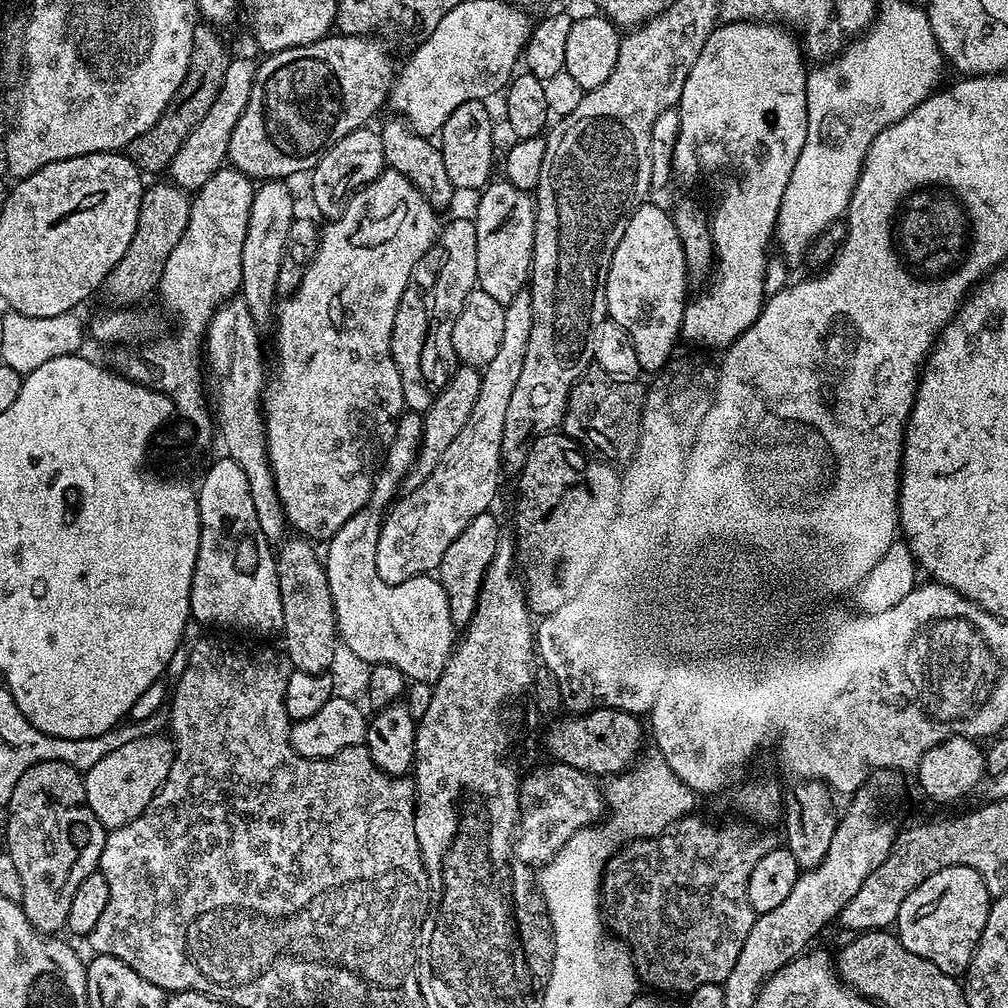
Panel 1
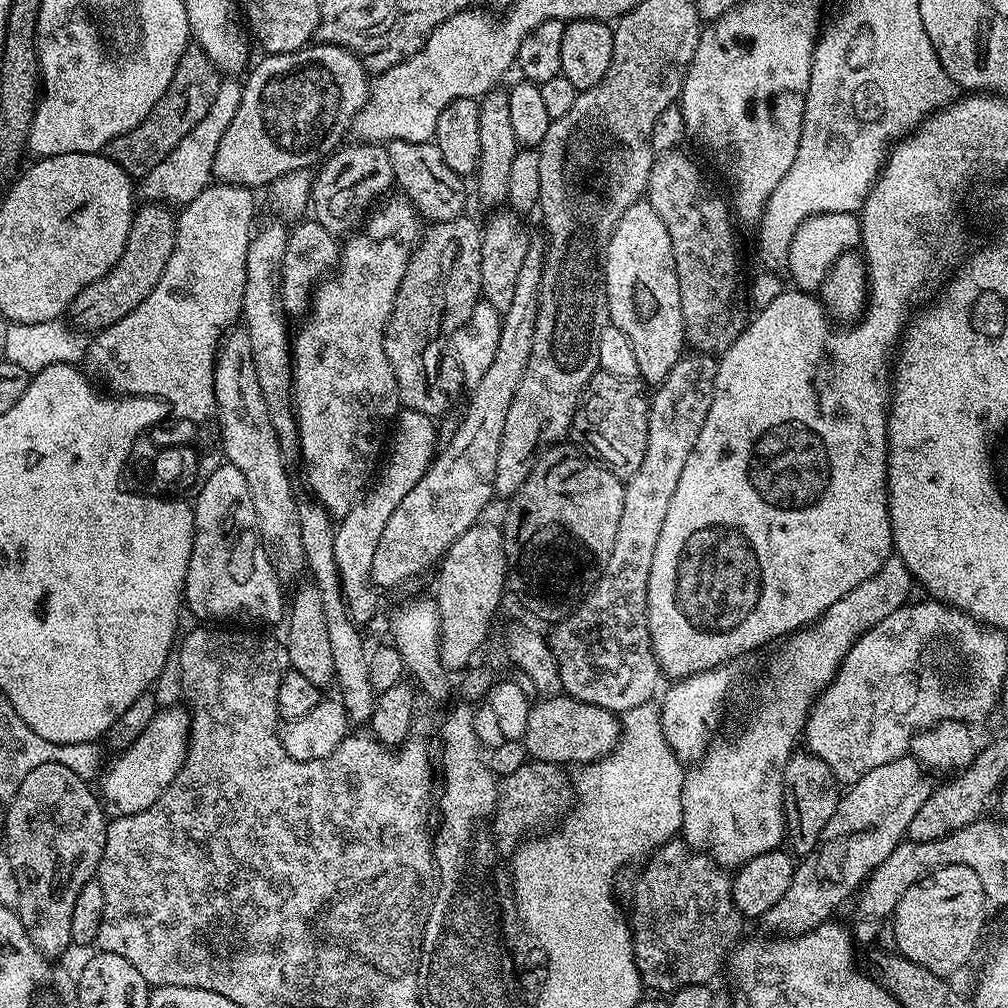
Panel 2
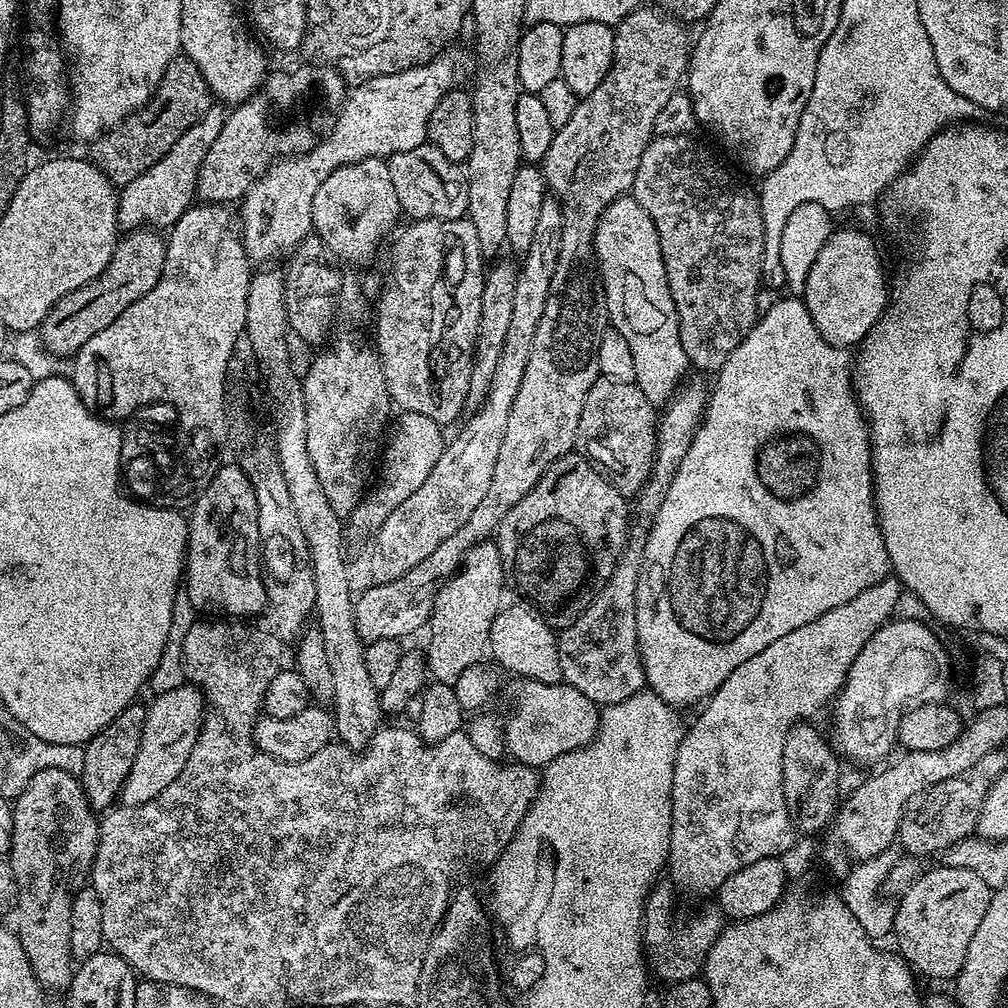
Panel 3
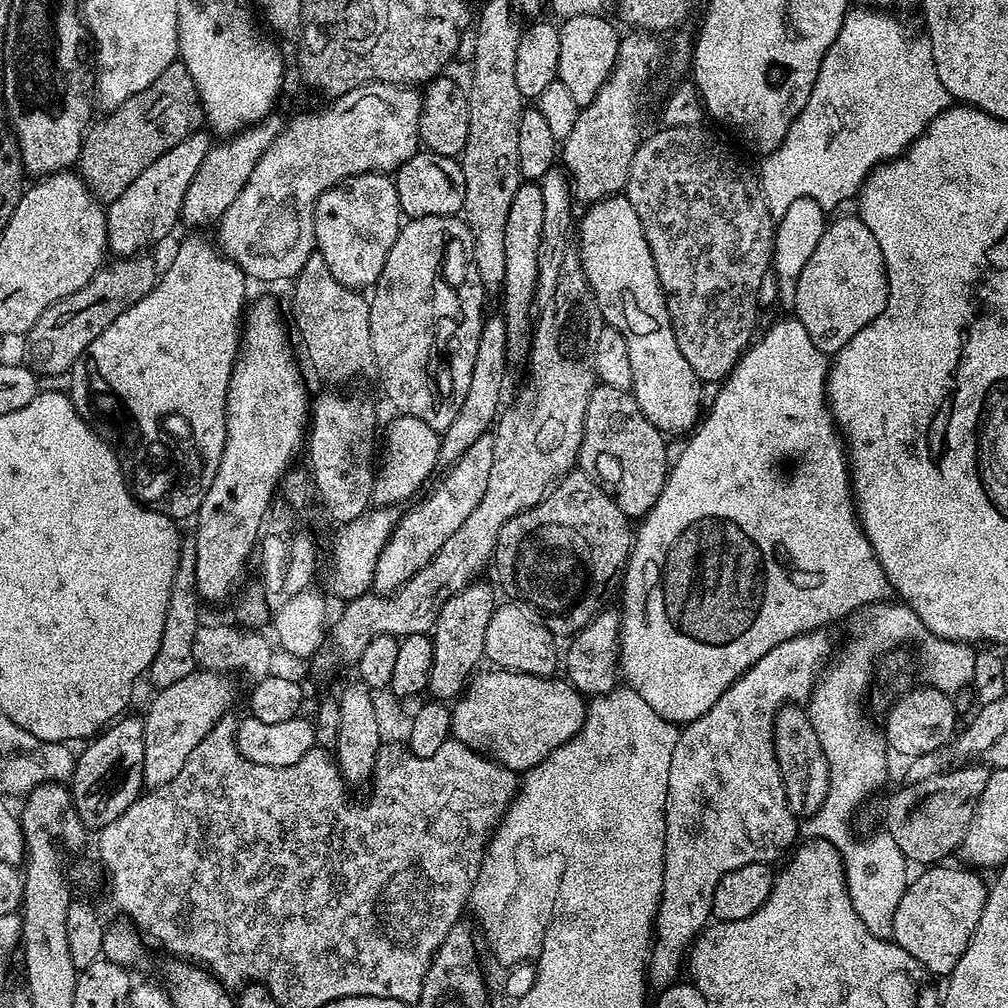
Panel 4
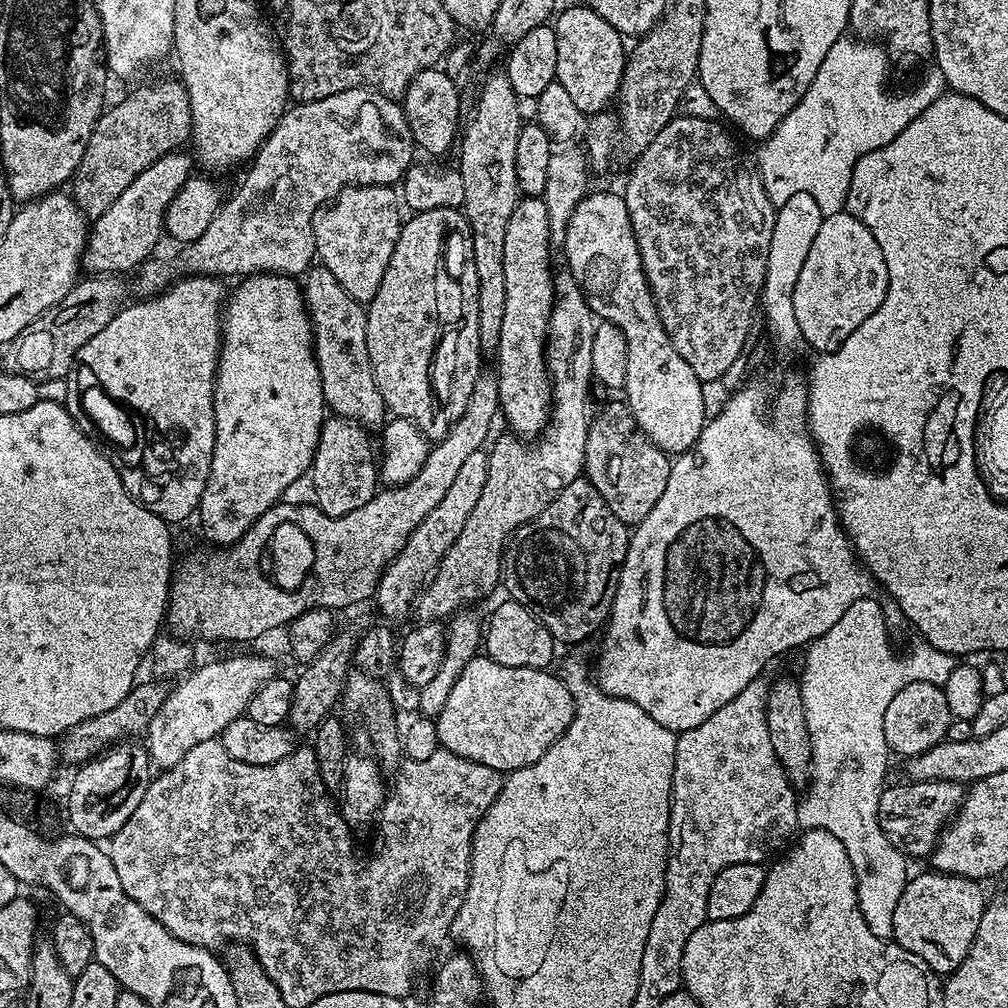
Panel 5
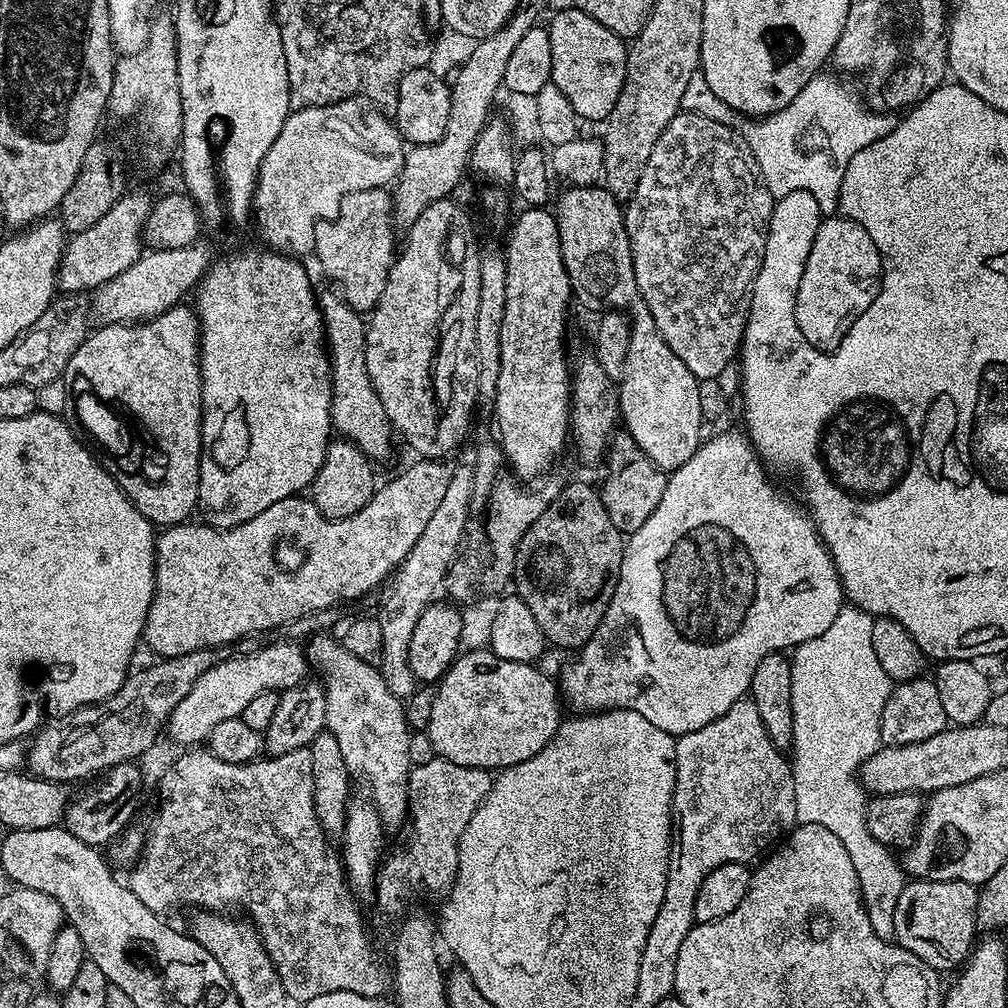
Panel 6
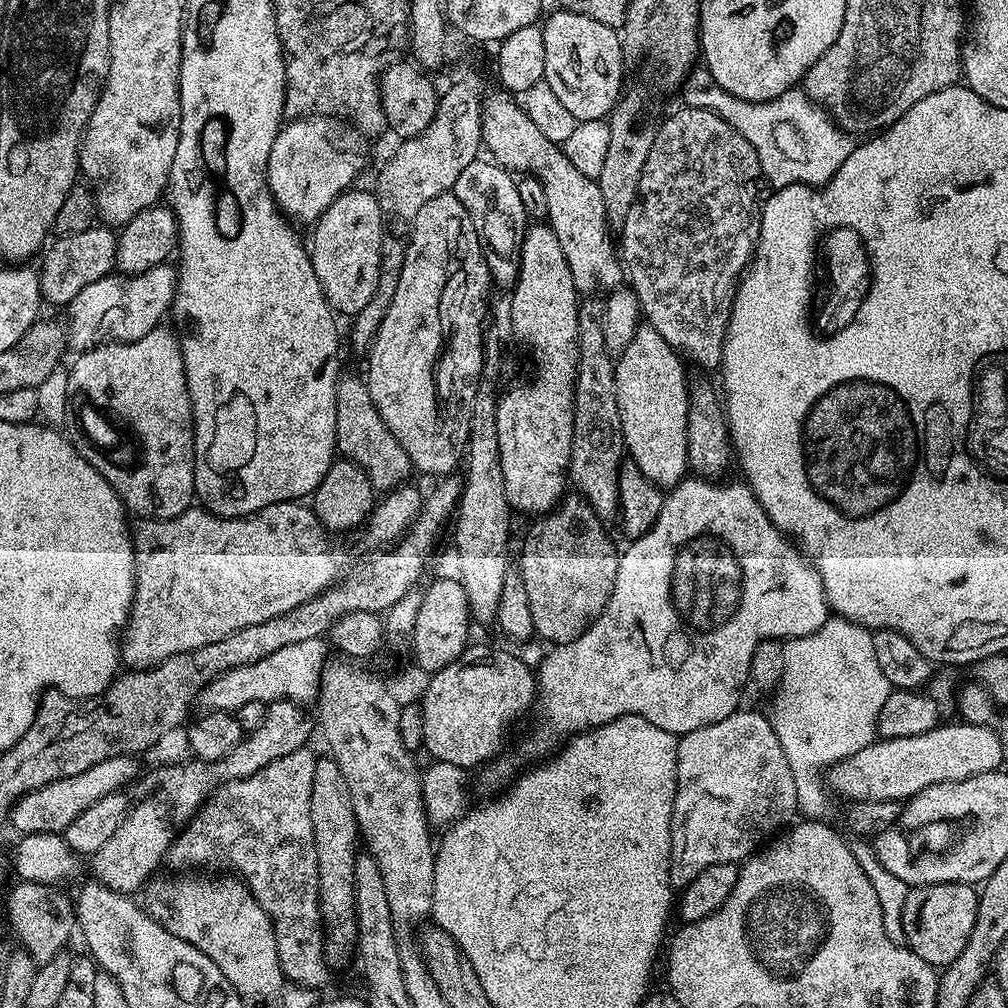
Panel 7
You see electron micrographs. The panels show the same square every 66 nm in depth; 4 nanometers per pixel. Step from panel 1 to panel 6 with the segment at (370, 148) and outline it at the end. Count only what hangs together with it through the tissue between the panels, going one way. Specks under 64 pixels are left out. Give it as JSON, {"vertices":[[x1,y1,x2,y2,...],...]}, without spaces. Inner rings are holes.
{"vertices":[[384,188,358,190,342,198,335,216,320,221,314,230,314,256,320,259,320,268,337,284,338,295,358,313,368,314,376,307,378,298,382,298,382,290,386,290,388,272,392,268,394,248,392,252,392,200]]}

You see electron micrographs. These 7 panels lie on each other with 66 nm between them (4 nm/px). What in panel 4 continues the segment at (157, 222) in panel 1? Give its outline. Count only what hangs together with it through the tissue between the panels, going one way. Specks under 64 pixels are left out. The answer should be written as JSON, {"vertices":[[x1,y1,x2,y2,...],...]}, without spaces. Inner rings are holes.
{"vertices":[[137,254,127,258,116,258,107,266,101,267,94,278,82,290,74,290,66,298,51,304,34,322,34,326,26,334,26,340,32,343,38,359,44,363,44,372,48,376,60,376,71,373,78,357,134,302,138,302,158,283,158,267,148,254]]}

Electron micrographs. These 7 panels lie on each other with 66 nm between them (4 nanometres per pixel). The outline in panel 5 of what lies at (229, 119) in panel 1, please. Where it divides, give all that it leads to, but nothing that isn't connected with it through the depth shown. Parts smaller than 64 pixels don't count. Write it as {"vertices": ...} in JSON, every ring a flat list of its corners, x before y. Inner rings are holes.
{"vertices":[[187,151,167,152,158,162,146,166,118,198,106,214,91,221,88,243,84,245,82,264,92,274,125,274,133,268,139,269,153,255,160,232,165,231,164,215,181,186,193,175,194,160],[193,164,193,168,192,168],[152,252,152,253,151,253]]}

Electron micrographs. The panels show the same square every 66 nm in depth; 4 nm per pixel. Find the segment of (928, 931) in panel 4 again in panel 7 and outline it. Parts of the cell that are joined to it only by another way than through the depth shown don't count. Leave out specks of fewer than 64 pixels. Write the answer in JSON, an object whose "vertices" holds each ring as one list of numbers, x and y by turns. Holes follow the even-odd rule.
{"vertices":[[921,884,909,891,902,906,900,925,904,931,903,943,911,948,918,958,933,966,954,962,974,930,977,889,971,884]]}

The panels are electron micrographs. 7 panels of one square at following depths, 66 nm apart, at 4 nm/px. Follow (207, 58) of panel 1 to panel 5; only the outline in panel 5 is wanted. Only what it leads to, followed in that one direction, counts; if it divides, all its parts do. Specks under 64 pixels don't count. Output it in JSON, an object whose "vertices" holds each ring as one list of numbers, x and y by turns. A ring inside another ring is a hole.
{"vertices":[[179,78,158,80,152,88,136,88,125,100,101,112,86,154,78,162,78,170,70,181,70,195,80,212,89,221,99,218,110,210,114,198,167,152,183,149,192,134,192,115,188,87]]}

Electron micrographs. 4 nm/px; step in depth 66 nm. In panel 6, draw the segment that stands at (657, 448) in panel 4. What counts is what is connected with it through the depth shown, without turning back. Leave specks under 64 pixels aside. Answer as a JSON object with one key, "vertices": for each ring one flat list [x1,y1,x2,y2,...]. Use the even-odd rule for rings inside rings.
{"vertices":[[627,430,617,431,613,435,604,470,604,485,599,485,598,491,606,506,606,514,610,514,610,522,614,522,614,526,618,526,622,534,638,531,642,522,646,522,646,518,650,518,650,514,658,510,658,502,662,502,662,494,666,494,669,473,654,466,654,462,646,458,638,442,634,442]]}

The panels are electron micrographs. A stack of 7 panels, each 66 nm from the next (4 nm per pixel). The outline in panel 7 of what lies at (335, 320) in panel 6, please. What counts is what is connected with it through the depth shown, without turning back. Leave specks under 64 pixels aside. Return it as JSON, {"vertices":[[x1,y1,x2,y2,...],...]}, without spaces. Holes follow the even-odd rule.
{"vertices":[[341,375,336,382,336,451,343,459,354,462,366,474,377,493,387,494,401,487,414,469,402,442,386,430,386,424,370,398,370,390,363,379]]}

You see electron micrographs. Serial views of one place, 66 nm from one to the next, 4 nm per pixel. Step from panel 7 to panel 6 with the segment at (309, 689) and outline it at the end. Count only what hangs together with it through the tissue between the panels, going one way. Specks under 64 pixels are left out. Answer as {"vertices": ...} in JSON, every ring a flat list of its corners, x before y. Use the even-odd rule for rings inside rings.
{"vertices":[[299,643,272,644,269,648,257,647,247,654,236,654,233,660,217,659,213,668,206,670,194,686,190,686,190,694,174,706,174,714,168,719,167,735,172,735,180,746,196,746,207,741,209,732,218,726,218,722,226,722,239,718,242,710,258,694,263,692,283,692,296,684,305,683,304,676,310,671,305,649]]}

